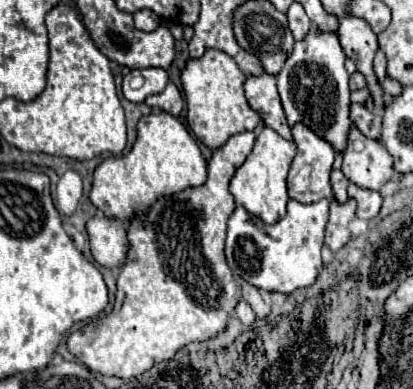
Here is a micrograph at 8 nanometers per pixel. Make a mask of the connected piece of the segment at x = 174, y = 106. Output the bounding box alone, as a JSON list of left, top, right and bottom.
[146,83,184,117]

